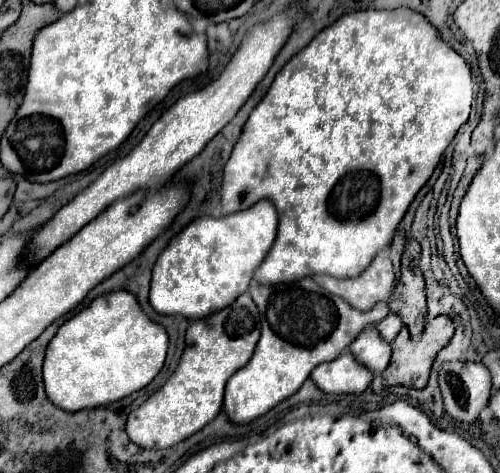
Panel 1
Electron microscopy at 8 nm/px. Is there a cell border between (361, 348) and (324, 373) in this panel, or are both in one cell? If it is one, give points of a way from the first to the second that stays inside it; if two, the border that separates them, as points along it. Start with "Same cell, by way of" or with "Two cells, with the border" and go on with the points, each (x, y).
Two cells, with the border (347, 350), (351, 351), (351, 354), (353, 354), (359, 364), (365, 366), (374, 375)

